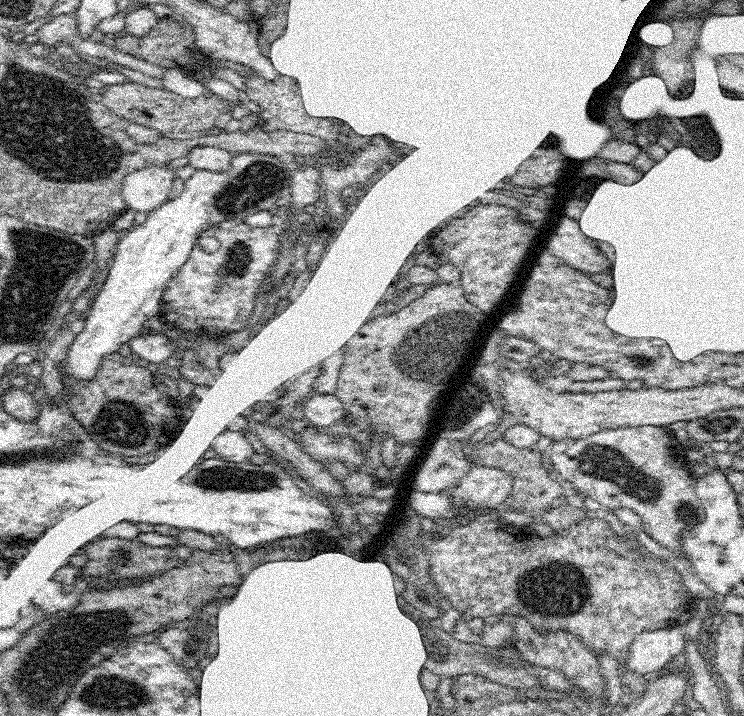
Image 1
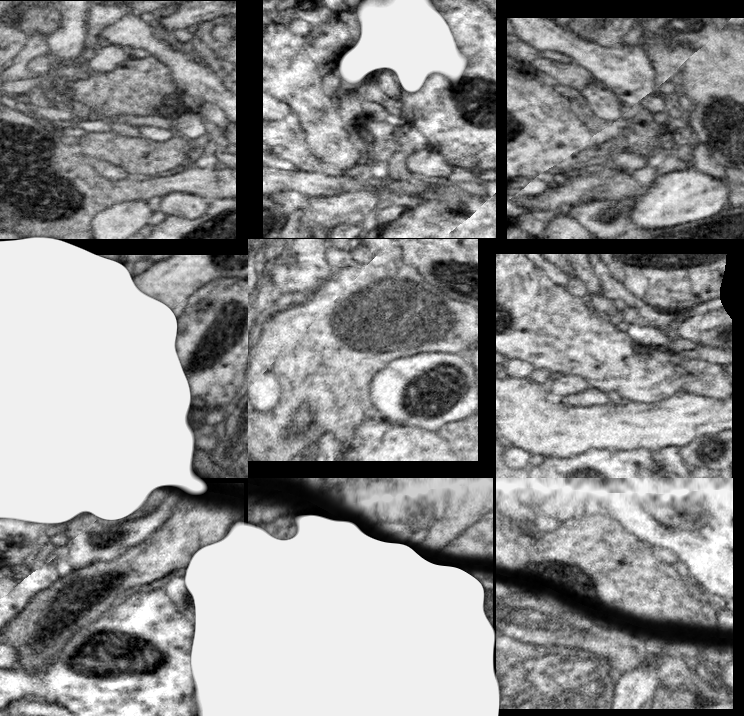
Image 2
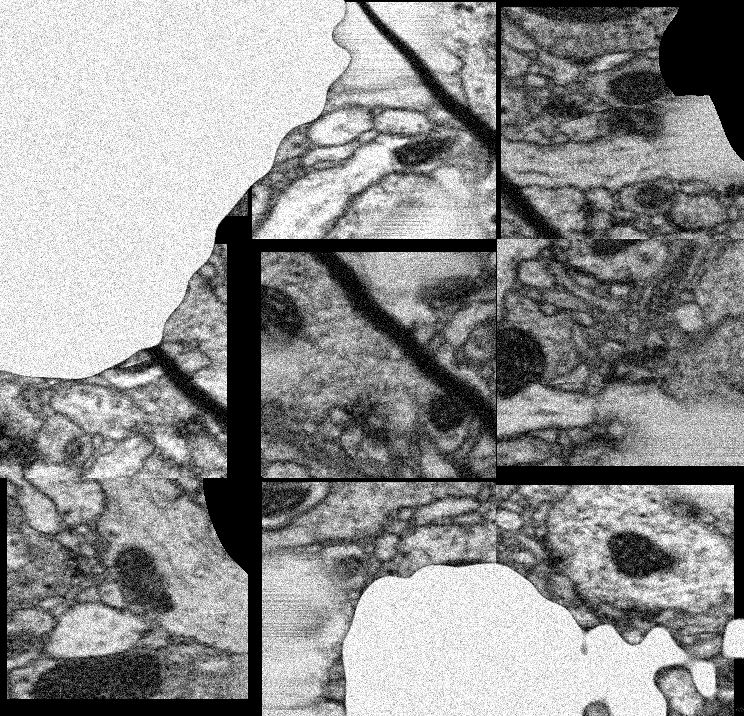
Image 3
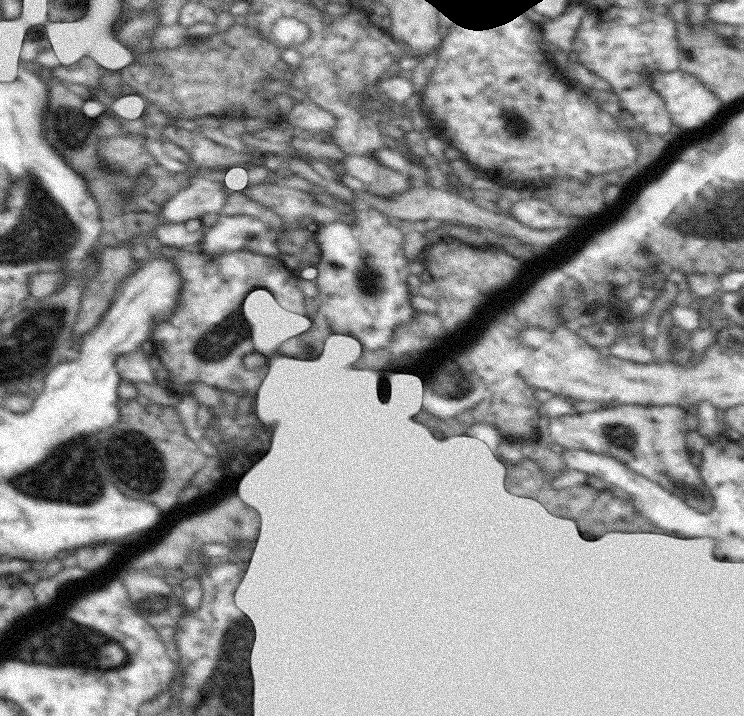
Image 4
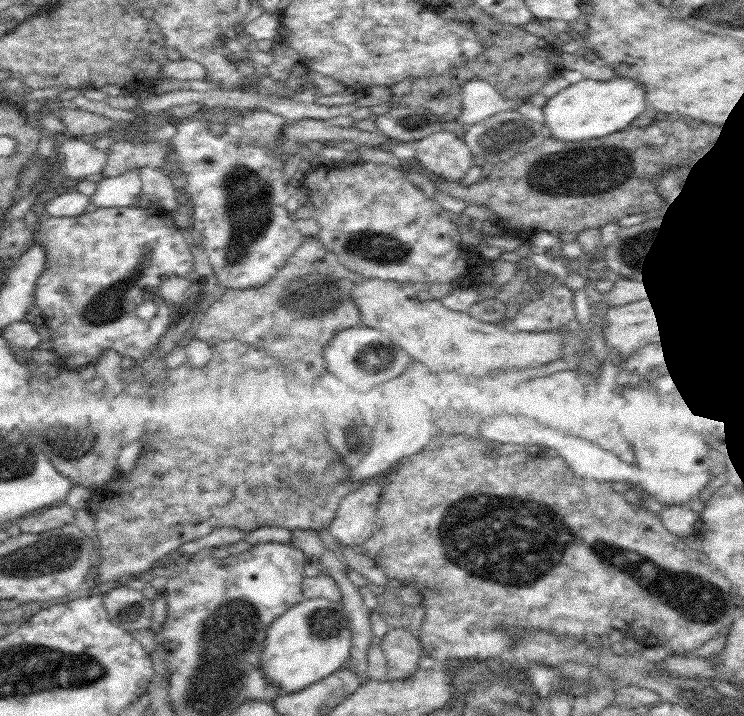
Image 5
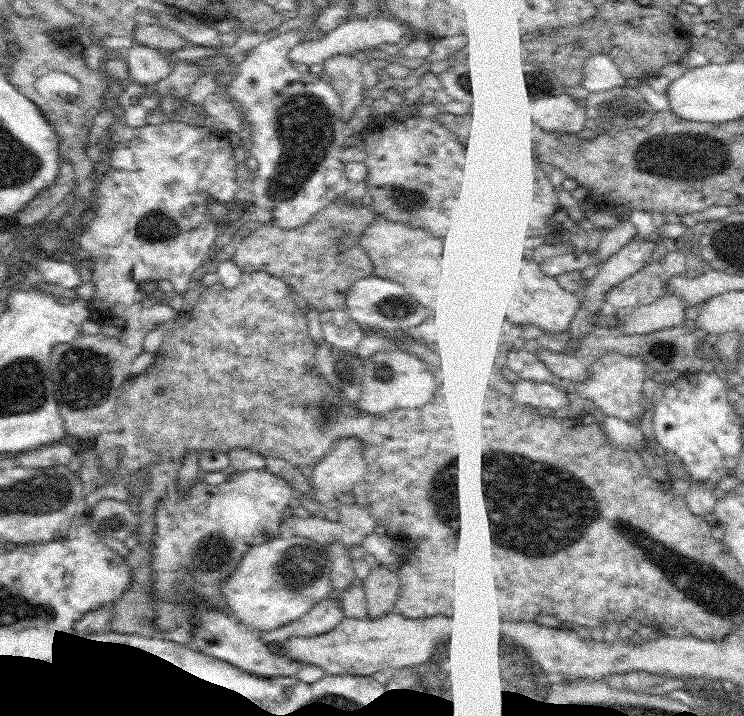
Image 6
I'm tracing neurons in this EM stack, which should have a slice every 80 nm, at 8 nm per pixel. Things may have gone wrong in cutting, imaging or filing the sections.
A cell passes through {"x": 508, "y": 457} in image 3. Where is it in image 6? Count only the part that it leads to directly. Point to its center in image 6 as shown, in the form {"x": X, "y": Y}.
{"x": 51, "y": 455}

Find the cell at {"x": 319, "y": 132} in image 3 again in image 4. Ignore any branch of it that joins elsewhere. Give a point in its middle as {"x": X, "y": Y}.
{"x": 203, "y": 197}

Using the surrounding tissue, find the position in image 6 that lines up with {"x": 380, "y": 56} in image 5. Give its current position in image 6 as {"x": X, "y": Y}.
{"x": 458, "y": 11}

